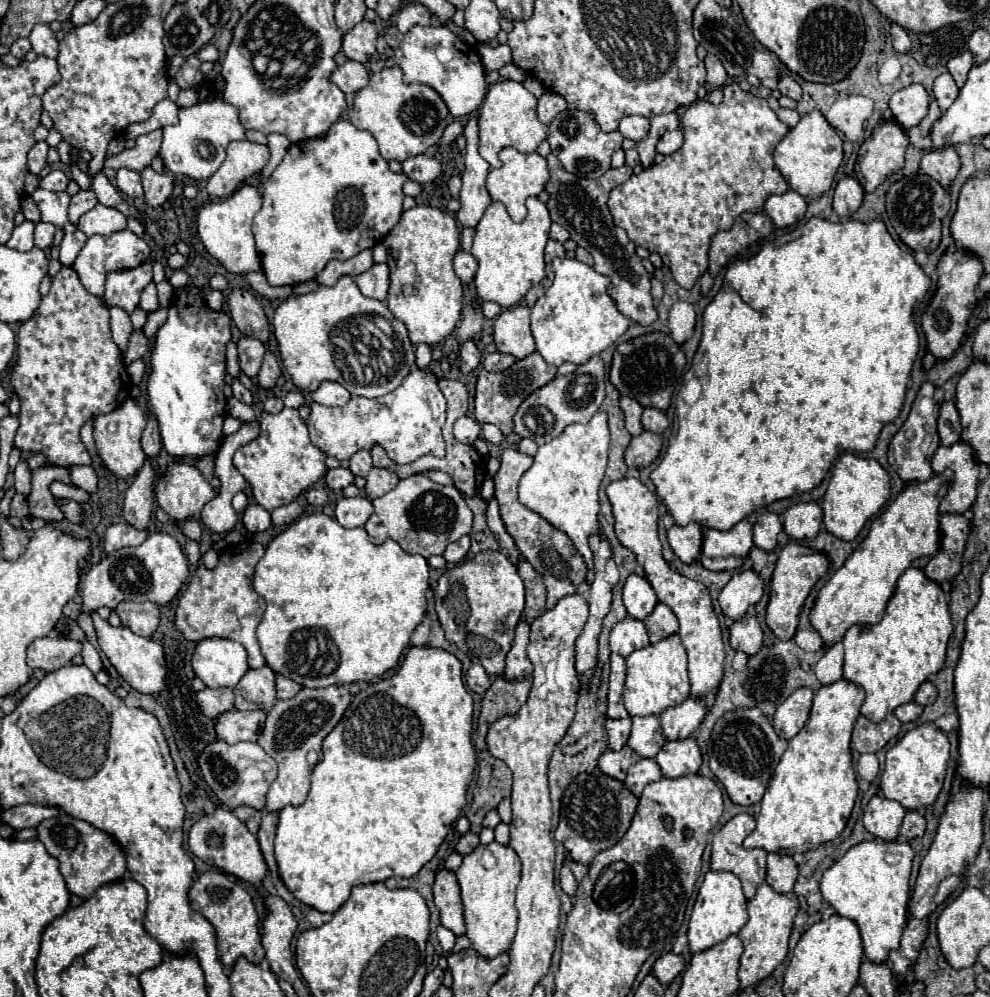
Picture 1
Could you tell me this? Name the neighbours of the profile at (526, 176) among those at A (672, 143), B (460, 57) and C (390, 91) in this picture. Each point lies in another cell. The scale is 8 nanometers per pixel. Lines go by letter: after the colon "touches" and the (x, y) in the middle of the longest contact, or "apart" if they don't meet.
A: apart
B: apart
C: apart

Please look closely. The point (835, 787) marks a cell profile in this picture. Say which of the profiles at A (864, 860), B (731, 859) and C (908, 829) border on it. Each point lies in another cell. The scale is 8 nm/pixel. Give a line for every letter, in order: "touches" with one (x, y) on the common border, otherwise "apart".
A: apart
B: touches (748, 835)
C: apart

